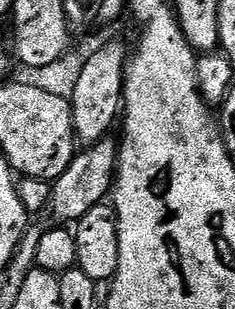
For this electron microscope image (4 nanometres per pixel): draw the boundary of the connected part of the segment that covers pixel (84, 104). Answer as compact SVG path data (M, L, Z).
M112 40L105 48L100 48L80 68L76 81L72 84L72 117L76 139L81 145L97 144L109 135L112 127L117 127L122 116L124 102L124 69L128 67L129 45L120 40Z

